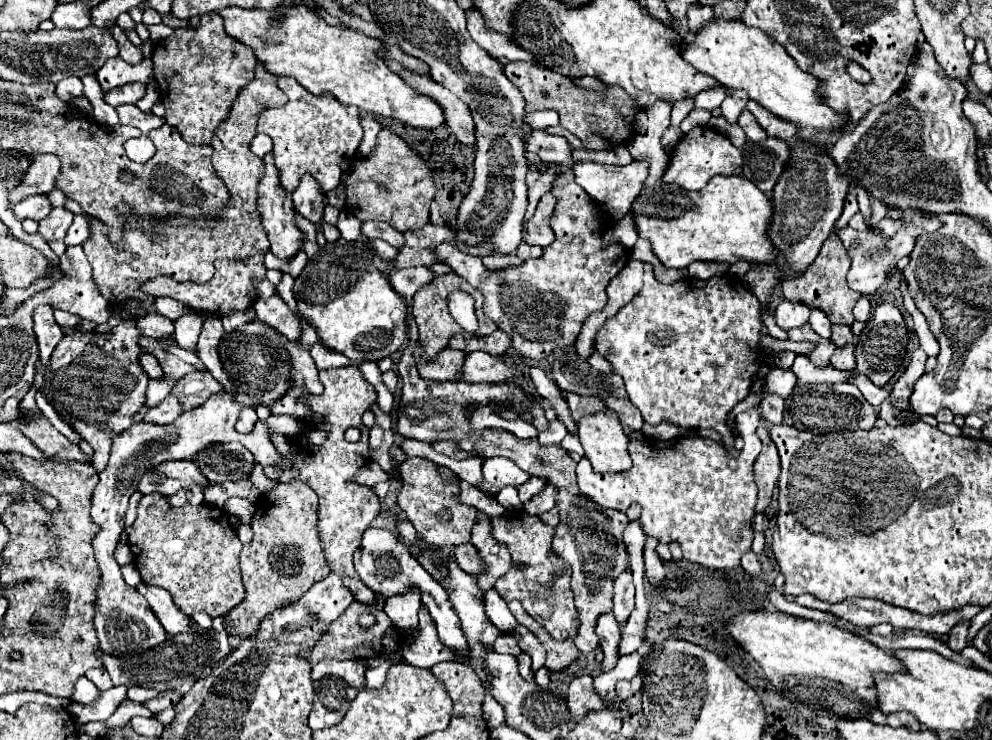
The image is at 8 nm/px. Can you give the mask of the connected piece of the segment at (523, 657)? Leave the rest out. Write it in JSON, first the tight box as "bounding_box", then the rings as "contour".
{"bounding_box":[517,652,534,682],"contour":[[[522,652],[517,656],[517,661],[521,677],[528,682],[534,682],[534,673],[531,672],[531,657],[527,653]]]}

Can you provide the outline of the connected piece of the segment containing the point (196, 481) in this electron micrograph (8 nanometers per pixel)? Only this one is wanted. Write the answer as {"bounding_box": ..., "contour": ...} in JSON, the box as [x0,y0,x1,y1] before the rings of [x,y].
{"bounding_box":[139,460,209,496],"contour":[[[177,460],[177,462],[161,462],[159,466],[147,470],[139,482],[139,492],[143,496],[159,492],[163,496],[173,496],[181,488],[187,486],[201,486],[207,488],[209,480],[197,472],[197,464],[191,460]]]}

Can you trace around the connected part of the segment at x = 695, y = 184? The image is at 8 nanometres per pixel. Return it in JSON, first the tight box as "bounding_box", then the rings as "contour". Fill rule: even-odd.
{"bounding_box":[663,126,741,190],"contour":[[[699,126],[687,132],[681,142],[675,146],[675,152],[669,160],[669,166],[663,174],[665,184],[679,184],[685,190],[699,190],[703,188],[711,176],[721,174],[721,176],[739,176],[741,174],[741,150],[737,150],[727,136],[721,136],[719,132],[713,132],[709,126]]]}

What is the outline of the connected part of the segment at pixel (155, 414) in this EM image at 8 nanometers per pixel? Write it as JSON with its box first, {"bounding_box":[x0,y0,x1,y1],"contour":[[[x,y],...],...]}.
{"bounding_box":[143,396,181,424],"contour":[[[167,396],[161,404],[149,408],[143,416],[145,422],[151,422],[151,424],[171,424],[177,416],[181,416],[181,404],[179,400],[173,400],[173,396]]]}

